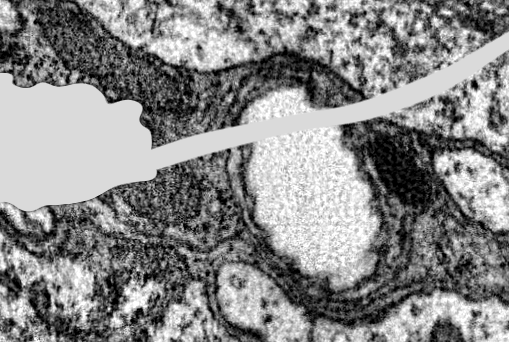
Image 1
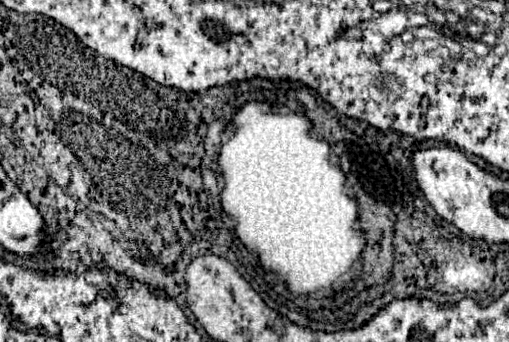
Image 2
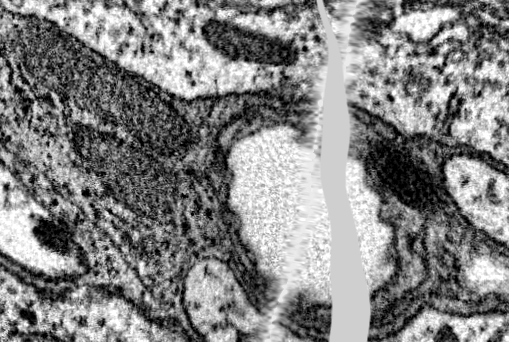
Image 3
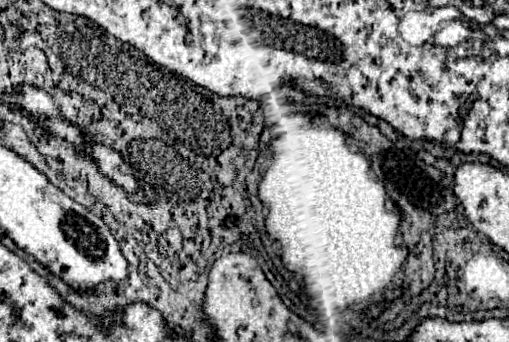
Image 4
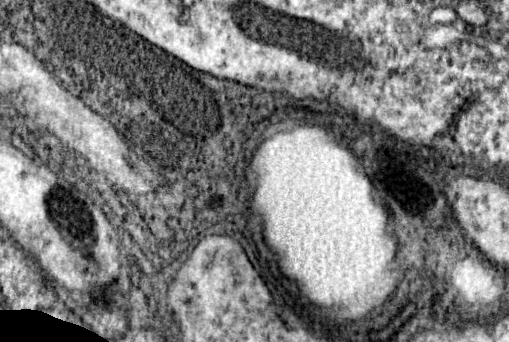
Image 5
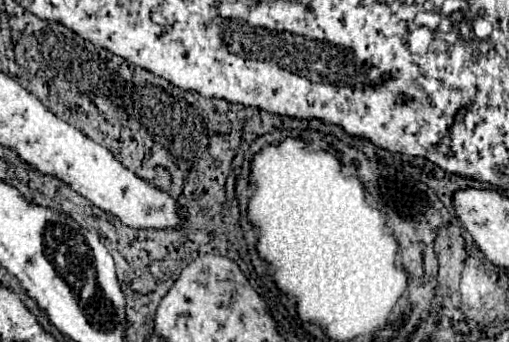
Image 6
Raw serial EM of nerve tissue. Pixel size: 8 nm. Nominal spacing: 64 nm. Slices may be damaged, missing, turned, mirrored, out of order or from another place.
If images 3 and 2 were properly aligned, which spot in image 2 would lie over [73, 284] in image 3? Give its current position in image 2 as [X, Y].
[70, 281]

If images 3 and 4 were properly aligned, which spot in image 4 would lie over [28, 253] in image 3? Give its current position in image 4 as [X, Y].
[55, 246]

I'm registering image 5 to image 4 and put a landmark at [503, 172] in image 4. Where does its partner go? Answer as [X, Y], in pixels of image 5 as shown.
[493, 175]

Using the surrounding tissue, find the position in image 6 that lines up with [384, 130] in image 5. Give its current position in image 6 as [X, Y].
[375, 139]

